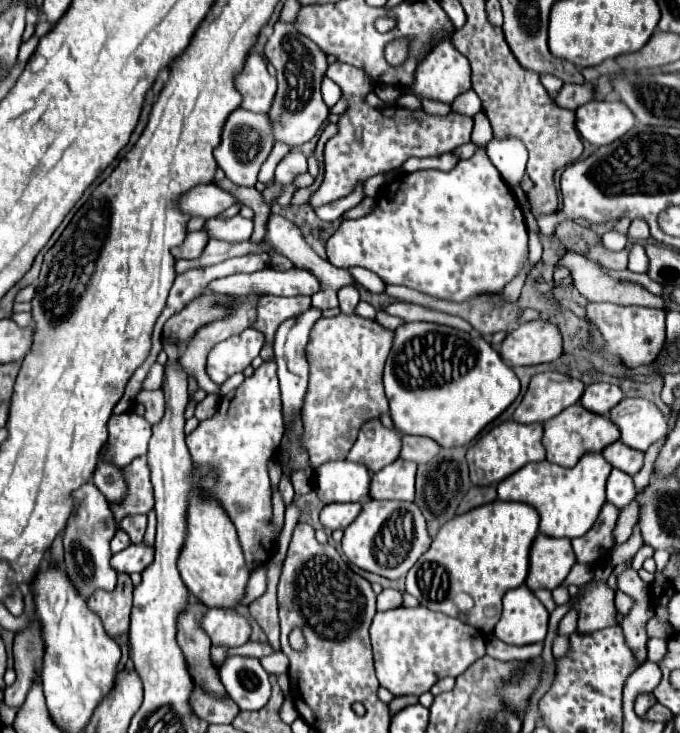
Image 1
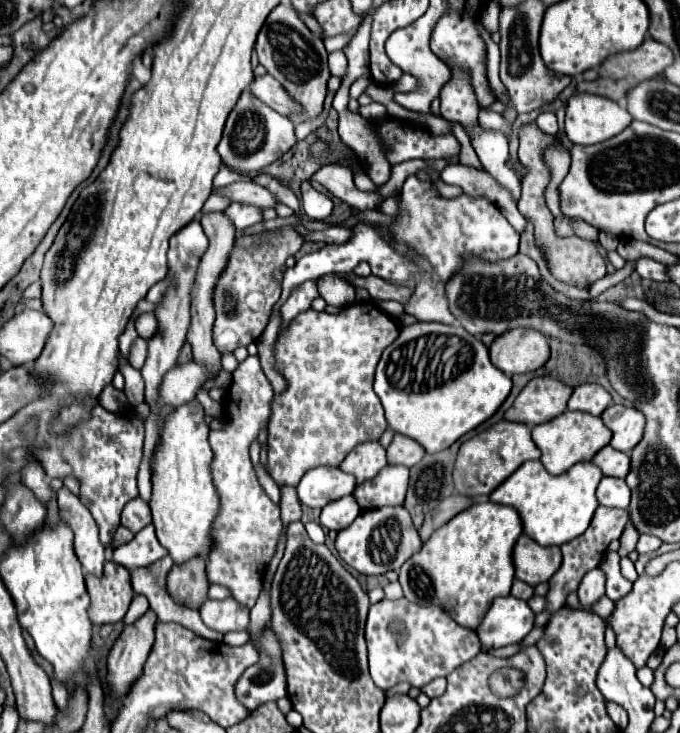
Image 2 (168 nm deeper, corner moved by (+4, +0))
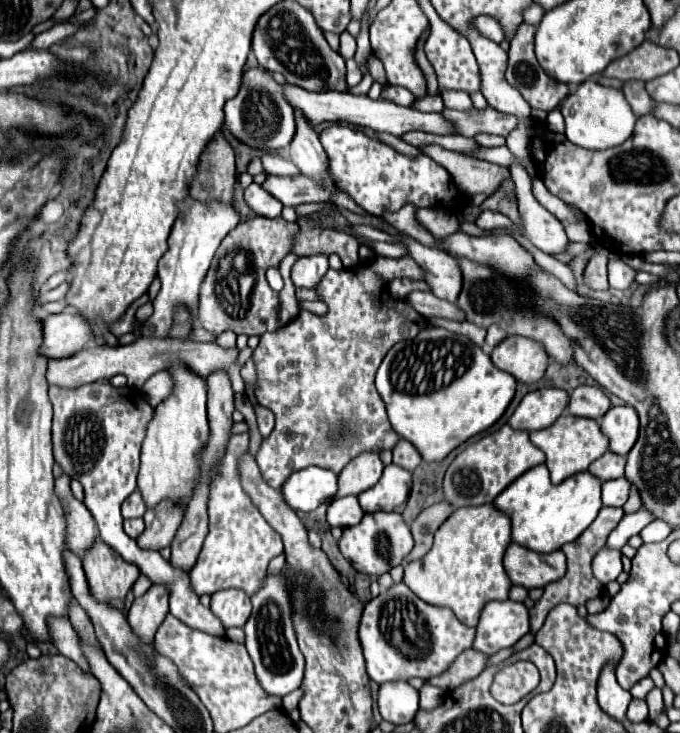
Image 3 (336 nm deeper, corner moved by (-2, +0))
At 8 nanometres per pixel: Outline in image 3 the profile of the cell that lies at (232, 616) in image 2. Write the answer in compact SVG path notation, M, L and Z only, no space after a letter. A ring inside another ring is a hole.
M223 589L211 595L211 611L225 627L243 627L251 615L251 601L241 589Z

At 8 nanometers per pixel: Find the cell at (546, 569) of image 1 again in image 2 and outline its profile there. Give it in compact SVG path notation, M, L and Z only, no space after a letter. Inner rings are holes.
M521 535L513 549L513 565L515 577L535 587L549 581L553 573L561 567L561 549L559 545L541 547L537 541Z

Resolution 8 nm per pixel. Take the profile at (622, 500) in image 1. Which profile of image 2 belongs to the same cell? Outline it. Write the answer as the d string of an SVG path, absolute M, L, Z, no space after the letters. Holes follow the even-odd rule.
M603 477L599 487L597 487L597 499L605 507L627 509L629 507L629 499L631 499L631 491L627 489L625 479Z

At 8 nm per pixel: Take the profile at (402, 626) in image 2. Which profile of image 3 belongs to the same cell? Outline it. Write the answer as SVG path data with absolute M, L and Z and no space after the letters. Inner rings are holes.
M395 583L371 599L359 623L359 641L367 675L379 685L387 681L407 681L411 677L431 679L441 675L459 653L471 649L473 639L475 629L465 627L451 609L421 601L405 583Z

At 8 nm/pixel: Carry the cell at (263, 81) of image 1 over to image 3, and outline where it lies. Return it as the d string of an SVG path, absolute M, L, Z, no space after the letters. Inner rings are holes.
M283 85L285 87L285 95L289 99L289 103L299 109L311 125L323 123L323 121L345 121L351 125L359 125L359 127L369 127L375 131L387 131L393 133L397 137L401 137L403 133L409 131L427 131L427 133L435 133L435 135L453 135L453 125L449 125L449 121L445 121L441 117L441 113L423 113L419 109L413 107L399 107L395 103L389 101L373 101L367 95L351 95L351 93L337 93L337 91L321 91L321 93L311 93L305 91L297 85Z

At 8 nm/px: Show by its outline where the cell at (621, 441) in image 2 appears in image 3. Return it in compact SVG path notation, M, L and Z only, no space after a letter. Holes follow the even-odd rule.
M611 407L601 419L601 431L609 439L609 451L627 455L639 435L639 417L629 407Z

